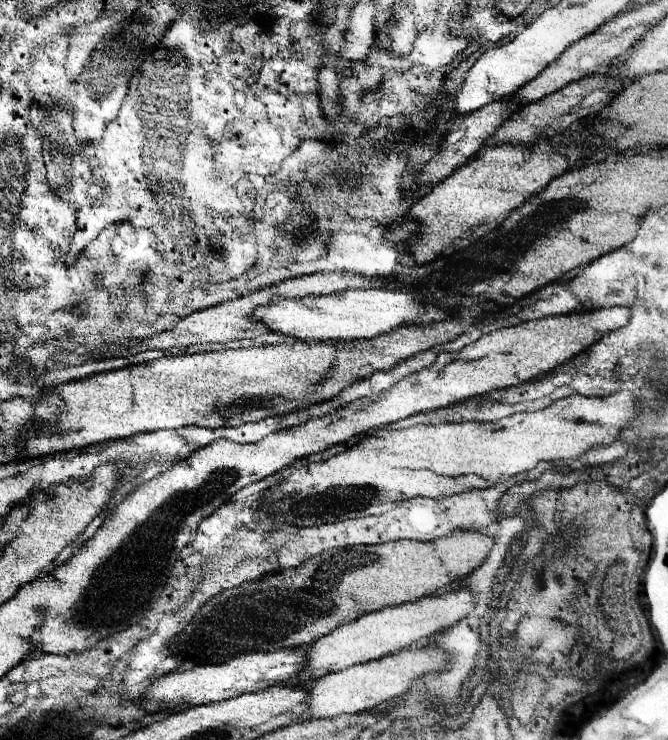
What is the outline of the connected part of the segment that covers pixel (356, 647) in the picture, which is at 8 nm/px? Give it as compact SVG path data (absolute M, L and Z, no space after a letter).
M454 588L454 590L444 590L442 594L426 596L426 598L420 598L414 602L404 602L400 606L364 614L356 622L338 626L334 632L318 638L308 648L306 670L296 678L296 682L312 684L330 672L338 672L338 670L344 670L354 664L362 664L362 662L384 658L388 654L396 654L420 640L430 638L430 636L438 634L440 630L460 622L474 610L474 606L476 606L476 598L468 588Z

